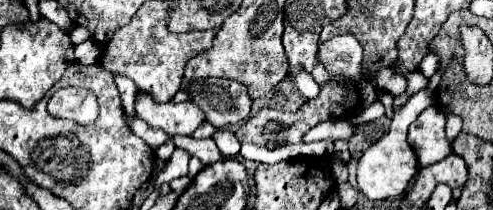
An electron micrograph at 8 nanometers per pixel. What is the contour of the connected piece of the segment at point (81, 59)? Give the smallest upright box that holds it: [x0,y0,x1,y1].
[73,40,101,64]

